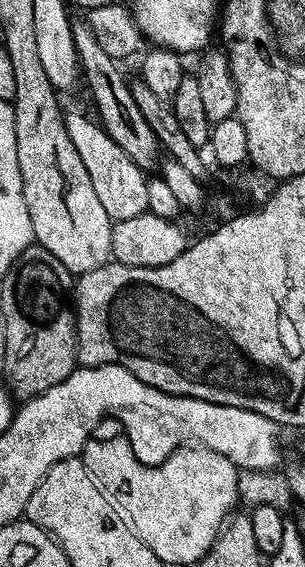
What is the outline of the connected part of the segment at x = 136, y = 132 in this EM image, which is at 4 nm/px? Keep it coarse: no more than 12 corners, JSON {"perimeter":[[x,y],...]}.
{"perimeter":[[88,19],[73,20],[83,84],[100,127],[141,169],[159,164],[157,135],[118,61]]}

